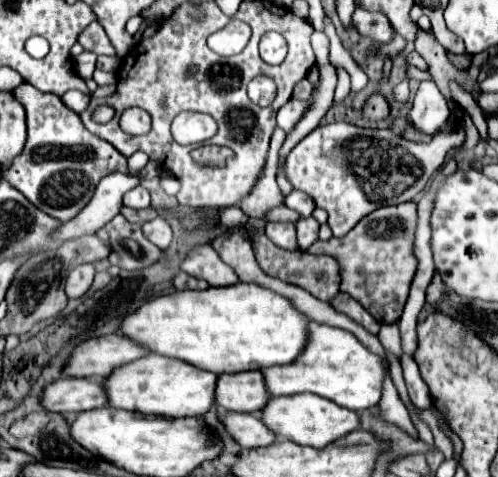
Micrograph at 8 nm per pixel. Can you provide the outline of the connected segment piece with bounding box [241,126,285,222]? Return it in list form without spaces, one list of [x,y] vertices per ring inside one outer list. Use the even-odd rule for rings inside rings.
[[[277,126],[270,139],[265,174],[257,182],[257,186],[253,188],[253,192],[241,202],[241,210],[249,218],[253,218],[253,220],[265,220],[267,222],[267,214],[273,208],[281,208],[285,204],[285,196],[279,192],[279,186],[277,186],[276,182],[279,148],[281,148],[283,140],[285,140],[283,128]]]

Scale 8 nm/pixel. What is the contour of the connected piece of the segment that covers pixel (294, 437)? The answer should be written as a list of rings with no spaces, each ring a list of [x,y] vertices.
[[[293,394],[293,396],[271,398],[267,406],[263,408],[261,418],[267,424],[267,428],[273,430],[277,436],[287,438],[301,446],[311,446],[319,450],[323,450],[333,440],[339,440],[361,428],[361,420],[357,412],[341,408],[335,402],[315,396],[315,394]]]

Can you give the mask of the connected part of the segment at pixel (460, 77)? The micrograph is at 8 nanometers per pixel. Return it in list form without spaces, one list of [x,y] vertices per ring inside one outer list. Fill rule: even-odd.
[[[421,30],[417,32],[417,38],[415,38],[415,52],[419,52],[423,56],[423,60],[427,62],[427,72],[431,74],[433,82],[439,86],[439,90],[445,94],[447,100],[451,98],[451,94],[449,94],[449,80],[455,80],[467,92],[477,84],[475,82],[477,80],[475,74],[455,68],[451,64],[451,60],[447,58],[445,48],[441,44],[437,44],[437,42],[431,42],[429,34],[425,34]]]

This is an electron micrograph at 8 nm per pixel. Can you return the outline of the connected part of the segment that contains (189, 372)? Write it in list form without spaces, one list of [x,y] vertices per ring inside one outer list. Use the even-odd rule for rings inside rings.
[[[149,354],[135,362],[117,368],[107,382],[109,406],[123,410],[137,410],[143,414],[159,414],[169,418],[205,416],[215,406],[215,380],[219,374],[191,366],[189,362]]]

